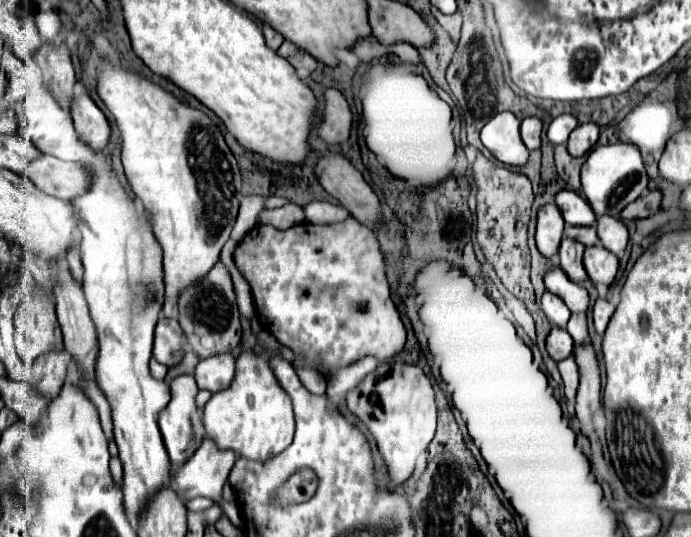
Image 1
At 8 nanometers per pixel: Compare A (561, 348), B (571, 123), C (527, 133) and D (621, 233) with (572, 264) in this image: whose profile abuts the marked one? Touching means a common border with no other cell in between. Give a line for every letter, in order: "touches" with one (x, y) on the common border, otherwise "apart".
A: apart
B: apart
C: apart
D: apart

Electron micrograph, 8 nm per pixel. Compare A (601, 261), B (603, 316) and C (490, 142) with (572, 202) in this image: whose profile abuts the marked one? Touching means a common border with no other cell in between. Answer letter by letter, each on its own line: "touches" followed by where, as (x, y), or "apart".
A: apart
B: apart
C: apart

